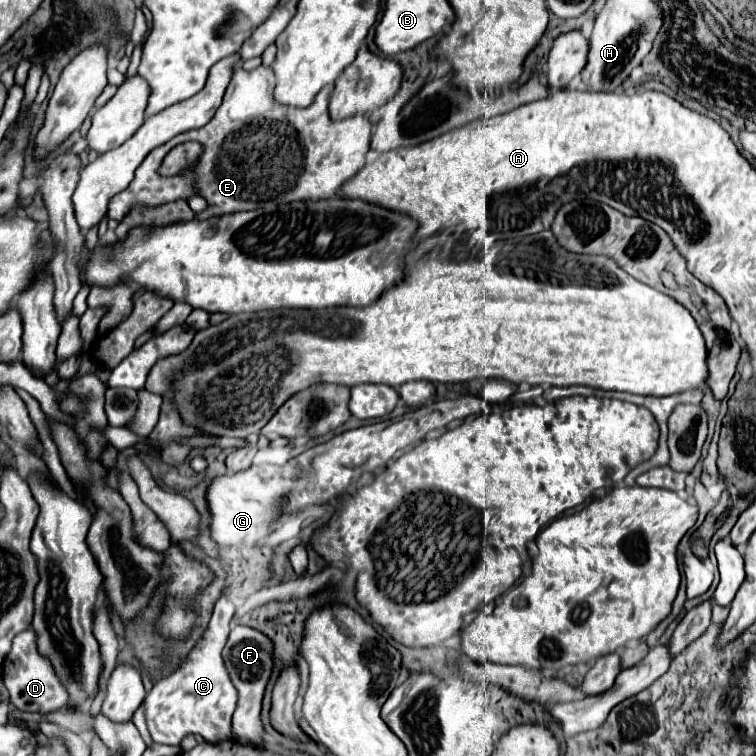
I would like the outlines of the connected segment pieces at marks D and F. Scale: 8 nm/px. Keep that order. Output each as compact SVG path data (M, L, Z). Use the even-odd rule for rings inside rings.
M33 627L21 631L13 639L13 647L3 663L3 683L11 695L11 701L21 711L39 711L49 713L63 707L69 701L69 691L55 673L55 667L49 657L41 655L37 649L37 633Z
M241 625L231 629L229 641L223 651L223 661L225 661L225 667L229 671L229 677L235 685L235 689L239 691L239 701L237 701L237 709L233 715L233 739L235 741L251 743L251 745L261 743L263 725L261 725L259 713L261 713L263 691L265 691L267 679L269 679L271 667L273 667L271 651L273 651L273 643L269 643L269 639L265 639L265 635L259 635L259 631L253 631L249 627L241 627Z

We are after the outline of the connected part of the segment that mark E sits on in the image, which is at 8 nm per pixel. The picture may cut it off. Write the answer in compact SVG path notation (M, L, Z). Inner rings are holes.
M237 63L223 95L223 103L215 111L213 119L201 129L185 131L161 147L155 147L137 167L131 185L111 197L107 215L121 221L121 217L133 205L161 205L177 199L189 201L189 197L195 193L201 193L201 197L207 201L207 209L199 213L199 219L257 209L265 201L289 203L297 199L323 199L337 195L343 183L355 177L365 165L371 141L367 115L331 121L327 113L329 95L333 89L331 85L325 87L325 91L321 91L307 109L281 107L273 99L273 89L275 75L271 67L261 65L253 71L243 71L243 67ZM185 141L197 141L203 145L203 153L195 165L203 167L201 187L193 187L189 183L189 173L179 173L175 177L157 175L165 153Z

